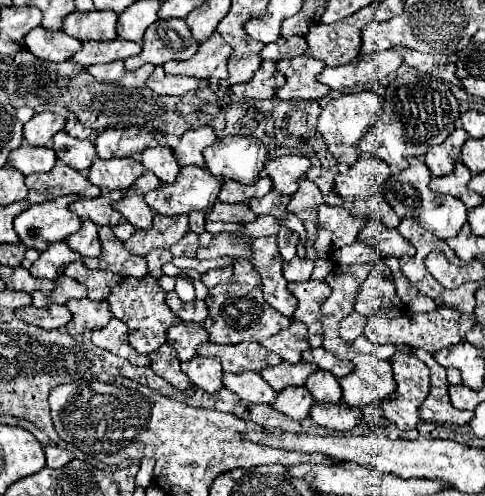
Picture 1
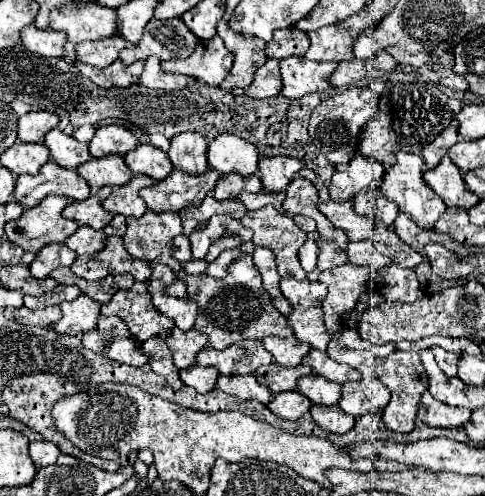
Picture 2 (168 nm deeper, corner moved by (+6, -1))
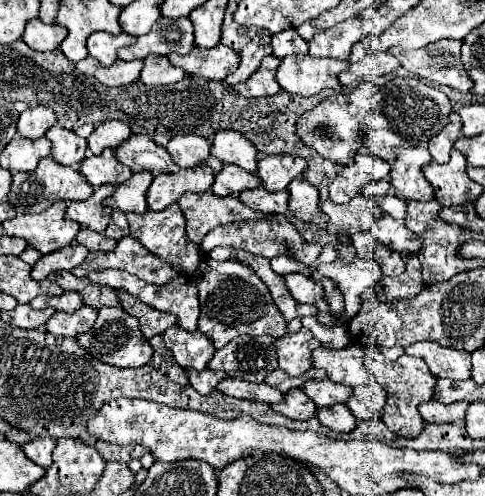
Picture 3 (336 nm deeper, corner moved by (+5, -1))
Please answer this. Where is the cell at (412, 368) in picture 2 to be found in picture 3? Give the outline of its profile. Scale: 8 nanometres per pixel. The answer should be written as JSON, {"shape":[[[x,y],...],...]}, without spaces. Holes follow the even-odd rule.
{"shape":[[[375,345],[365,349],[365,367],[375,375],[377,383],[387,391],[387,403],[383,409],[383,423],[399,437],[405,439],[413,439],[423,431],[423,417],[417,411],[419,403],[431,401],[435,387],[437,387],[437,379],[427,371],[427,365],[421,359],[403,355],[397,361],[389,361]]]}

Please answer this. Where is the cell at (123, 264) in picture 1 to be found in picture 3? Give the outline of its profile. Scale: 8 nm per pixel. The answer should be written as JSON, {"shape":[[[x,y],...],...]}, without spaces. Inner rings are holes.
{"shape":[[[133,237],[119,239],[117,247],[109,253],[89,253],[87,259],[71,273],[83,277],[91,271],[101,271],[101,269],[123,269],[137,275],[145,283],[153,283],[153,285],[165,285],[173,277],[177,277],[177,271],[169,263],[147,251]]]}

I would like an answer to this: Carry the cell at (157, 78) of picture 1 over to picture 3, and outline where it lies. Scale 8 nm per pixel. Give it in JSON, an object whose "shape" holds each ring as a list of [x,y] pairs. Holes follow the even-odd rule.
{"shape":[[[163,55],[145,57],[145,65],[141,69],[141,81],[145,85],[169,85],[175,81],[181,81],[183,77],[185,77],[185,71],[179,67],[173,67],[167,57]]]}

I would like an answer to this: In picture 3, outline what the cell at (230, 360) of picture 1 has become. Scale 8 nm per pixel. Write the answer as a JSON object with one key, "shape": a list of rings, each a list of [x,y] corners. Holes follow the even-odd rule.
{"shape":[[[239,335],[223,349],[215,351],[215,357],[207,367],[225,371],[229,377],[263,383],[267,373],[277,369],[275,341],[277,339],[271,335]]]}

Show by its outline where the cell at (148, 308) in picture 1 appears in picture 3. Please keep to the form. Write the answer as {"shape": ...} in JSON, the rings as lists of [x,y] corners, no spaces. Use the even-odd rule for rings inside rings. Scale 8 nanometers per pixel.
{"shape":[[[117,291],[119,299],[121,299],[121,307],[139,319],[141,323],[141,333],[151,339],[155,335],[161,335],[165,333],[169,327],[173,327],[177,323],[177,317],[171,315],[171,313],[163,313],[163,311],[157,311],[145,303],[141,303],[135,295],[127,293],[127,291]]]}

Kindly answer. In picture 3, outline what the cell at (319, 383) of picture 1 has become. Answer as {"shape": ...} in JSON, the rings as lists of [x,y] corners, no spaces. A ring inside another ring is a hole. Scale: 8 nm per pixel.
{"shape":[[[329,379],[325,381],[307,381],[303,391],[309,395],[311,401],[317,403],[317,407],[331,407],[335,403],[347,403],[353,389],[347,385],[337,385]]]}

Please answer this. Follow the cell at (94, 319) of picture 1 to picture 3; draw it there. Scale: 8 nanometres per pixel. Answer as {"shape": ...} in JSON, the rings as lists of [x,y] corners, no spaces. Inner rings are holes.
{"shape":[[[83,305],[79,311],[71,313],[71,315],[67,315],[67,313],[63,313],[63,311],[55,313],[55,315],[45,323],[45,327],[47,327],[47,331],[53,333],[53,335],[77,337],[77,335],[81,335],[81,333],[91,331],[95,319],[97,319],[97,311],[91,309],[91,307],[87,307],[87,305]]]}

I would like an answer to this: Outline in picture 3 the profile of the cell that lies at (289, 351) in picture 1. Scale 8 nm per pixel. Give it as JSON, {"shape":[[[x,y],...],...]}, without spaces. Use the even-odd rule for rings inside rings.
{"shape":[[[301,329],[297,333],[283,335],[277,339],[277,355],[279,355],[279,367],[287,375],[303,375],[311,369],[311,353],[319,347],[323,347],[309,329]]]}

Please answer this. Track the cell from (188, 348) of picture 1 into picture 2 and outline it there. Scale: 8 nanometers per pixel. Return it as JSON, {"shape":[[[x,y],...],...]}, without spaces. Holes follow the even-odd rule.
{"shape":[[[174,327],[170,331],[162,331],[160,337],[170,347],[172,357],[174,357],[174,365],[178,369],[194,365],[196,363],[196,353],[206,347],[206,335],[202,335],[196,329],[182,331],[182,329]]]}

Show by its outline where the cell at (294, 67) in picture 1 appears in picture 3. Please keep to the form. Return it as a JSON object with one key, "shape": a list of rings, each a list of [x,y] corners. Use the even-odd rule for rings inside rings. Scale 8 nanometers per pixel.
{"shape":[[[311,55],[285,57],[277,71],[277,83],[283,91],[311,97],[321,89],[339,89],[337,75],[349,67],[349,61],[319,59]]]}

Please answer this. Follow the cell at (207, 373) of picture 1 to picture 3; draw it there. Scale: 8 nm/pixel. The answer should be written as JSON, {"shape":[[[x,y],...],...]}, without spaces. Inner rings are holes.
{"shape":[[[187,369],[187,375],[189,375],[189,385],[195,391],[199,391],[201,395],[211,393],[217,387],[217,383],[227,377],[227,373],[223,373],[223,371],[211,371],[211,369],[203,369],[203,371],[191,371],[191,369]]]}

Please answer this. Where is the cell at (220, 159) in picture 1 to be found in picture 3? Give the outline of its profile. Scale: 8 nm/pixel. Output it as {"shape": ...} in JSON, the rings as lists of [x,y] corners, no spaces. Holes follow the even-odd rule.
{"shape":[[[233,129],[217,131],[211,147],[211,155],[221,159],[223,163],[235,163],[245,171],[251,171],[251,173],[257,171],[257,149],[239,131],[233,131]]]}

